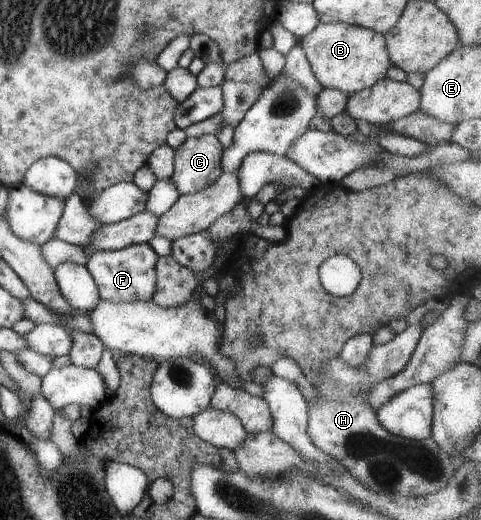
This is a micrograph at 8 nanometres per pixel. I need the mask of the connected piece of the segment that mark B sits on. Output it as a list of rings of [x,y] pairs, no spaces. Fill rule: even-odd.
[[[318,23],[311,32],[308,32],[308,35],[298,39],[298,44],[307,59],[314,79],[320,84],[320,87],[338,90],[346,96],[373,86],[378,80],[385,77],[388,66],[391,66],[382,34],[344,23]]]

